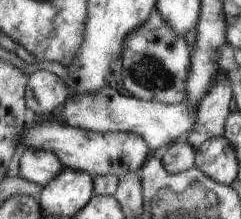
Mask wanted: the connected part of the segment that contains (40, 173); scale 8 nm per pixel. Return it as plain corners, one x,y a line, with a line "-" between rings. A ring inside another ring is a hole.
22,149
19,159
19,177
32,183
47,184
64,168
61,159
48,150

